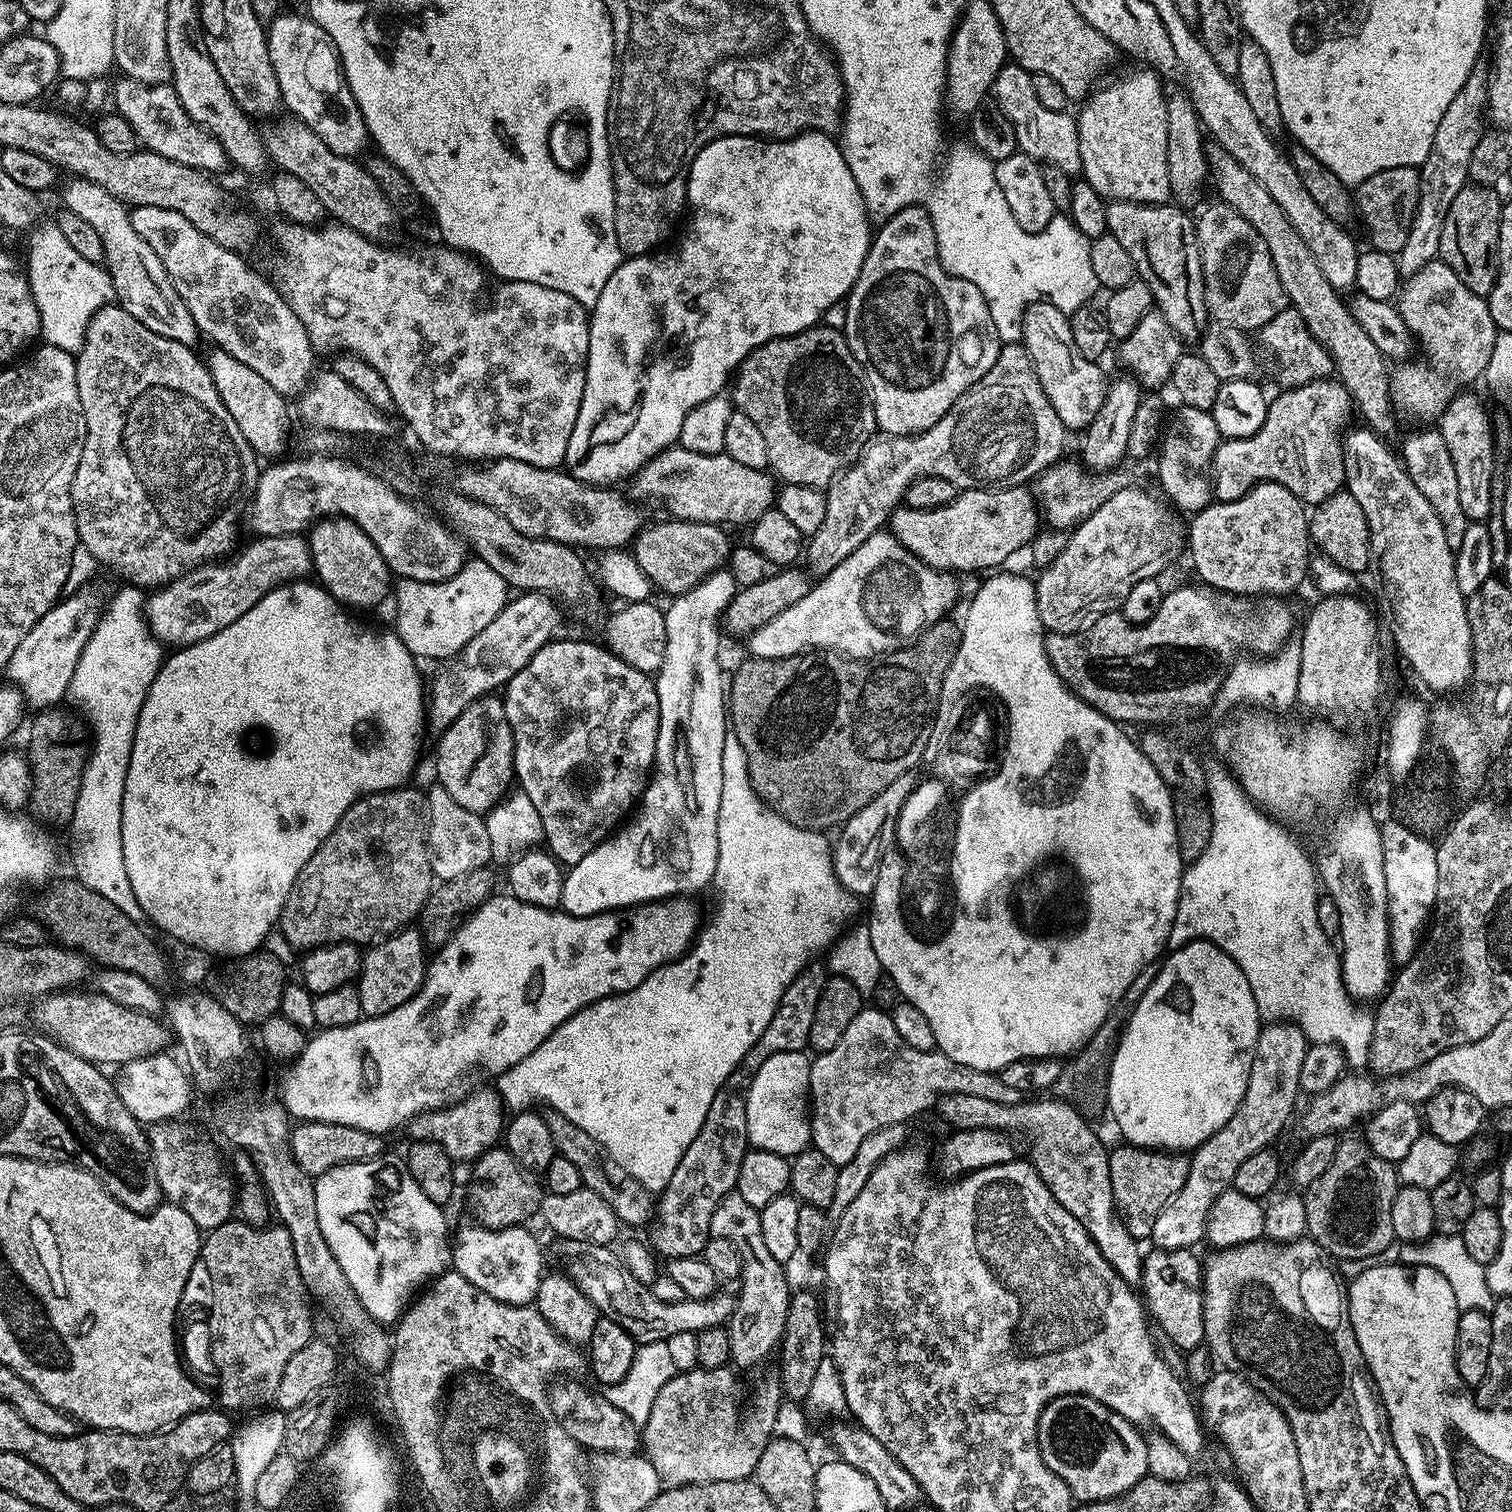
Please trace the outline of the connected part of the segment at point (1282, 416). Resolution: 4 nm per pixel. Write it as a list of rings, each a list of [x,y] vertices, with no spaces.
[[[1323,378],[1303,384],[1297,388],[1281,391],[1277,400],[1273,399],[1268,406],[1266,422],[1262,422],[1262,430],[1250,438],[1224,440],[1216,449],[1214,461],[1214,496],[1217,501],[1237,500],[1242,498],[1257,484],[1277,484],[1286,486],[1290,494],[1303,500],[1305,505],[1321,504],[1330,494],[1341,491],[1338,482],[1346,482],[1342,478],[1341,462],[1344,452],[1336,450],[1334,432],[1346,414],[1346,408],[1354,408],[1354,397],[1348,387],[1336,378]]]

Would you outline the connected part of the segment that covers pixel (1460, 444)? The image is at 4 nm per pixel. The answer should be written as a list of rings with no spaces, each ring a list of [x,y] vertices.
[[[1472,390],[1457,394],[1438,421],[1446,450],[1450,450],[1450,462],[1454,462],[1454,474],[1458,474],[1458,499],[1462,501],[1462,510],[1470,522],[1484,522],[1490,514],[1490,480],[1498,468],[1492,441],[1492,421],[1487,406]]]

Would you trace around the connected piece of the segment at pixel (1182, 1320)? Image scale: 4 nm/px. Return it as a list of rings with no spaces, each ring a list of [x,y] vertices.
[[[1157,1248],[1142,1260],[1142,1300],[1151,1319],[1183,1350],[1205,1343],[1202,1264],[1187,1248]]]

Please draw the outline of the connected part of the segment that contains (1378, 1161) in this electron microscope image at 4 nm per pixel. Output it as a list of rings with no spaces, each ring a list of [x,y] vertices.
[[[1352,1133],[1337,1141],[1330,1166],[1305,1187],[1306,1230],[1333,1257],[1376,1258],[1396,1240],[1393,1200],[1400,1180],[1391,1161],[1376,1156],[1363,1135]]]

